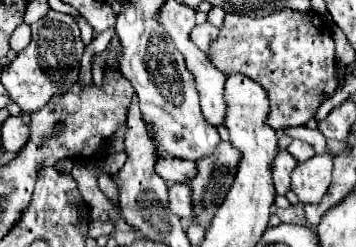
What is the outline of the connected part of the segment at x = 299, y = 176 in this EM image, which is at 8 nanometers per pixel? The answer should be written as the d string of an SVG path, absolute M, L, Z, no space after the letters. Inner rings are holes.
M328 154L312 156L300 162L292 172L292 192L302 204L316 204L326 194L332 180L332 158Z

